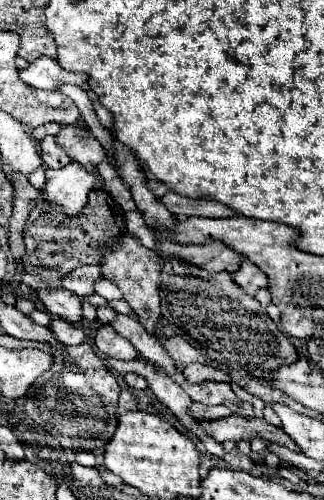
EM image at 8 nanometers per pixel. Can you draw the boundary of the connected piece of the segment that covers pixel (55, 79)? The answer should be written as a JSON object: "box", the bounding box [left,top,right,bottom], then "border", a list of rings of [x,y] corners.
{"box":[19,57,87,91],"border":[[[41,57],[41,59],[29,63],[27,69],[19,71],[19,77],[31,87],[49,89],[49,91],[57,89],[63,83],[71,83],[71,85],[87,83],[87,75],[65,71],[55,59],[49,59],[49,57]]]}

